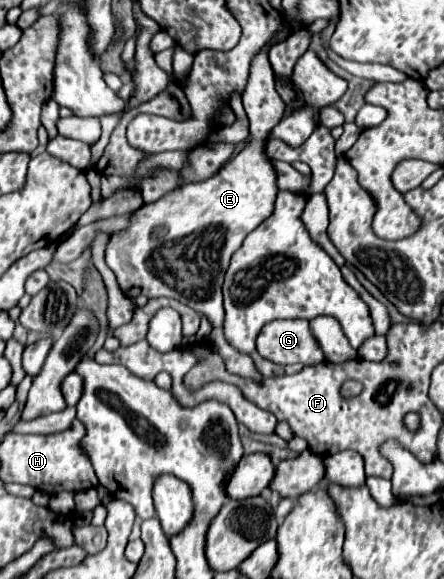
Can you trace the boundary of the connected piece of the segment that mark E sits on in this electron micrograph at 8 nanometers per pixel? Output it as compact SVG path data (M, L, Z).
M285 22L267 48L263 48L251 62L251 76L243 90L243 106L249 118L249 146L211 176L211 180L185 184L183 188L167 192L161 200L133 210L127 228L109 238L105 262L113 270L123 296L131 302L141 294L149 298L175 298L189 304L193 310L199 310L213 328L223 328L225 310L221 284L229 258L241 246L243 238L271 216L277 196L275 172L265 156L263 142L271 128L281 120L287 106L275 90L275 72L269 64L269 50L273 44L289 38L291 32L295 32L295 24Z

